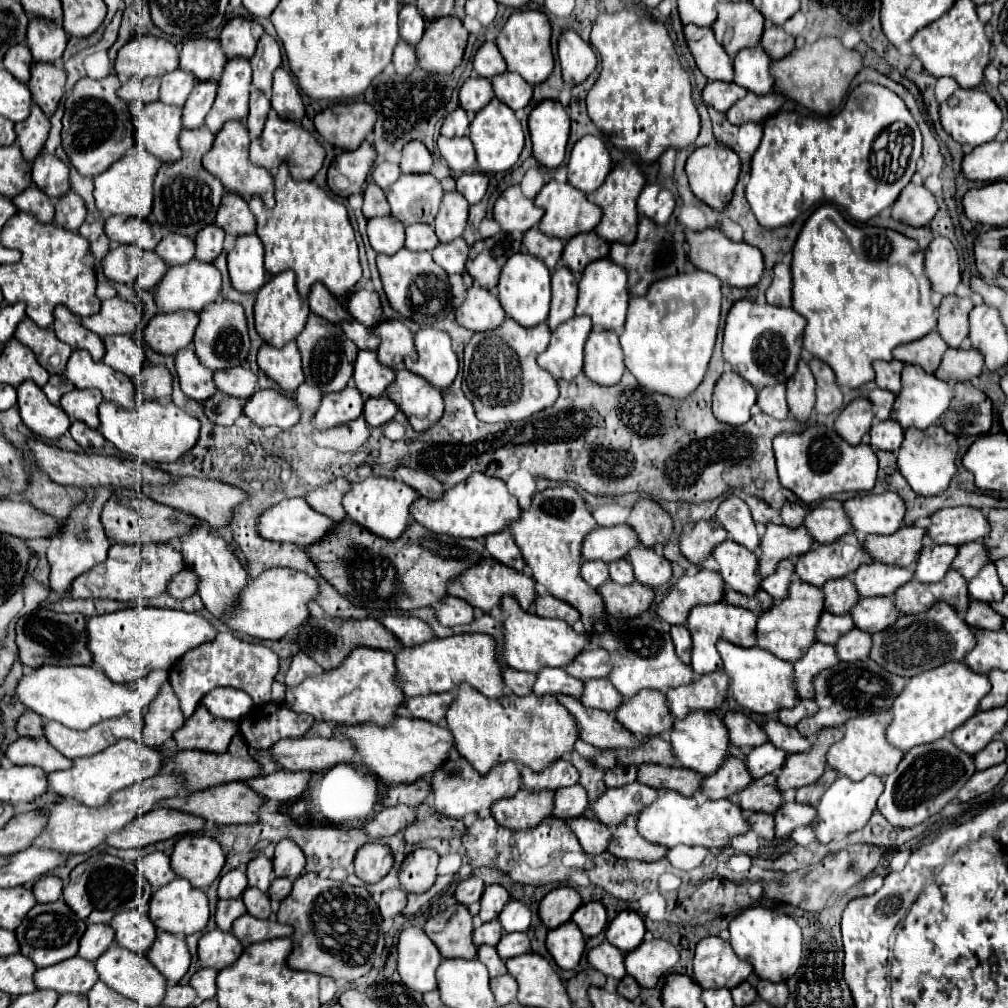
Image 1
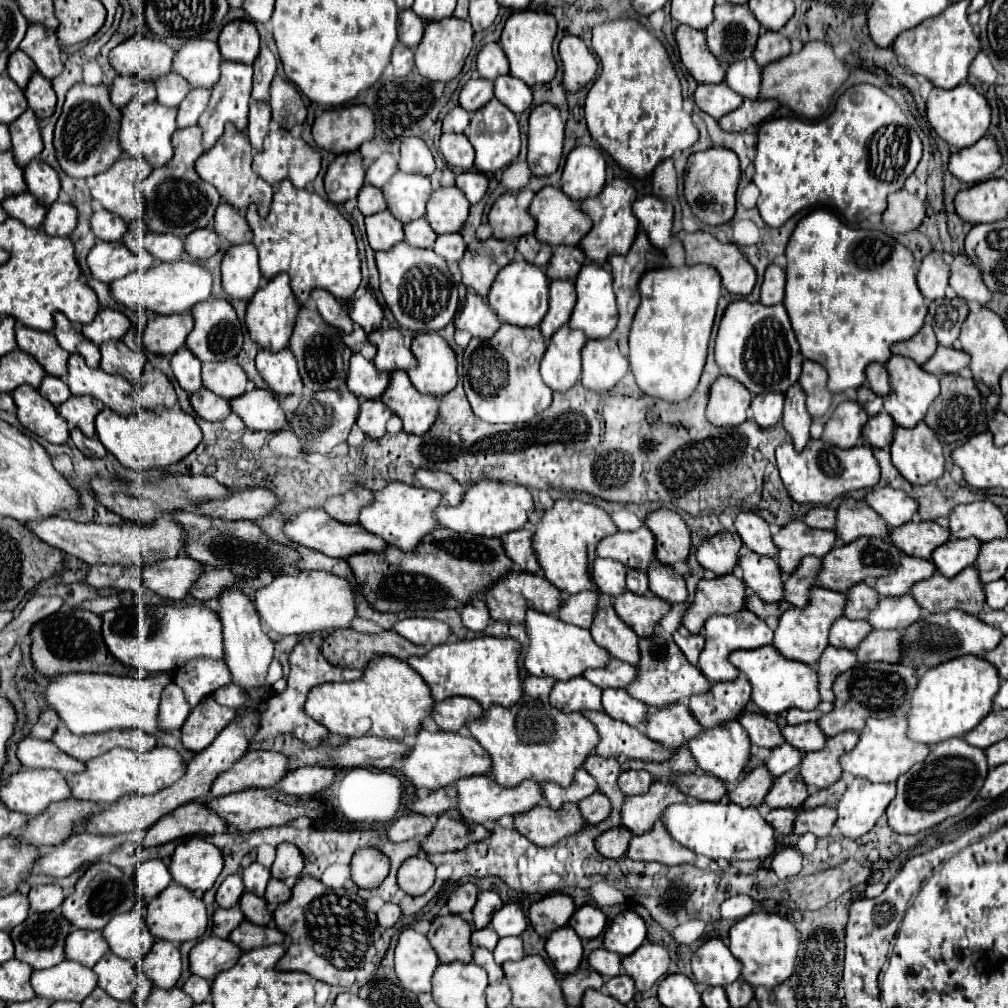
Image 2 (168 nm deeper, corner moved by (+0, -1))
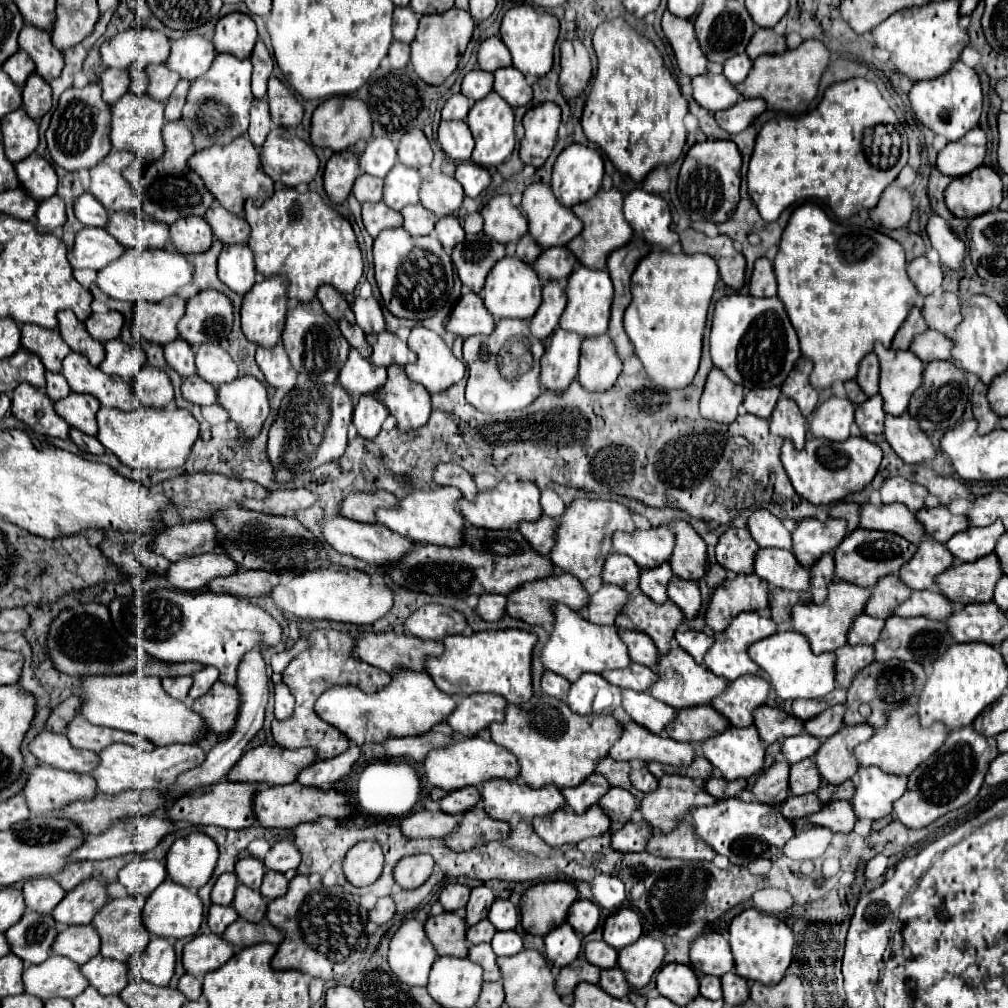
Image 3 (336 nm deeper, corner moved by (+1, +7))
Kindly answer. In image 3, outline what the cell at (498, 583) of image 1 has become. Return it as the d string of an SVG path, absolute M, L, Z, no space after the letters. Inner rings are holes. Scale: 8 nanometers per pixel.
M567 573L551 575L551 577L541 579L541 581L525 583L515 593L511 593L509 603L507 603L507 615L521 619L529 625L551 625L553 623L553 605L557 605L557 603L565 603L571 609L581 611L589 603L589 593L585 591L583 583L573 575L567 575Z

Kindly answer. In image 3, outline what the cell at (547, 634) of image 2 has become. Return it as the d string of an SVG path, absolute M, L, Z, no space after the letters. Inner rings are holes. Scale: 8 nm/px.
M567 605L555 607L555 625L547 645L541 651L541 659L545 669L569 679L571 683L577 681L581 673L603 673L605 669L623 669L631 663L631 657L625 651L625 643L621 641L615 625L593 625Z

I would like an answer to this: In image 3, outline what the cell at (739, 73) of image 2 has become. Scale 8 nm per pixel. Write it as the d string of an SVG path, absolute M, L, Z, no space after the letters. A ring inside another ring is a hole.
M741 53L741 55L737 55L737 57L729 57L729 61L723 63L723 75L725 75L733 85L737 85L737 83L741 83L741 81L749 75L751 65L753 65L753 61L751 61L745 53Z

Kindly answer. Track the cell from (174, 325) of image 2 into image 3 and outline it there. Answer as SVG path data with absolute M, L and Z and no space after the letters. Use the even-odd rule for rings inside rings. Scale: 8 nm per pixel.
M169 297L169 301L139 303L133 315L133 333L157 345L167 345L179 337L177 323L185 313L185 299Z

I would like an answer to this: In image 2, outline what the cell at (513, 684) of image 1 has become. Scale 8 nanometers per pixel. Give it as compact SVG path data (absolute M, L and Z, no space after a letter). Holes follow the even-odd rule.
M526 675L526 679L522 681L522 691L524 695L530 695L534 699L540 701L548 701L548 693L554 685L554 679L548 677L536 677L536 675Z

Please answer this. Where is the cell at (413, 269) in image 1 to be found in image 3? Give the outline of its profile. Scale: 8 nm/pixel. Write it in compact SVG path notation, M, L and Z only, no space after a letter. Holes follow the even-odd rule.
M403 227L381 231L373 243L373 263L383 303L395 317L423 321L435 315L451 297L453 263L437 237L413 237Z

